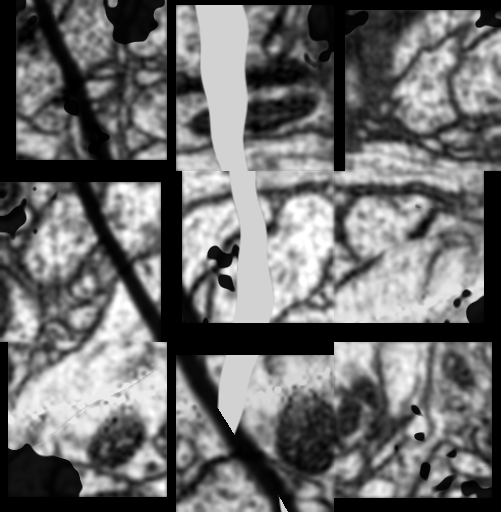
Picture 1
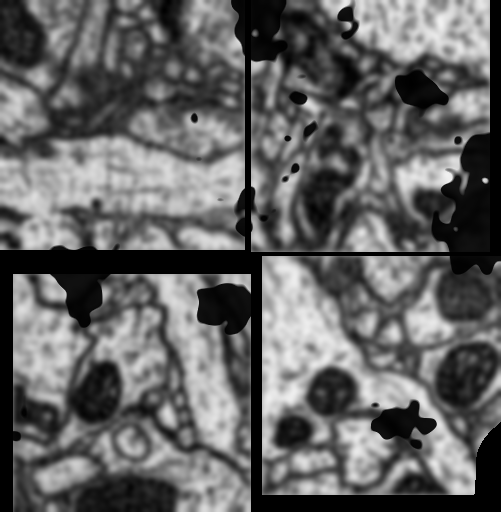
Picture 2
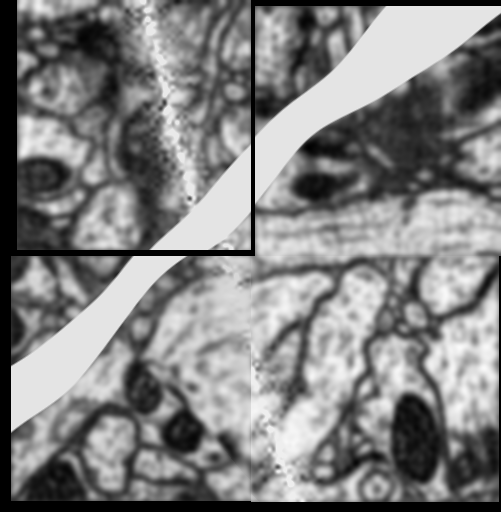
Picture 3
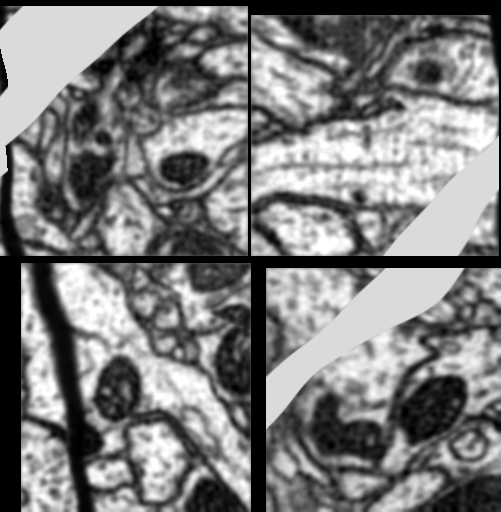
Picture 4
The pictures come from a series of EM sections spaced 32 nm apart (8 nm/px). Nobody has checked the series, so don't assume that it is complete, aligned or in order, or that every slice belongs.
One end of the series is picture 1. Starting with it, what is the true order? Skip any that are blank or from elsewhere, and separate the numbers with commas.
1, 3, 4, 2

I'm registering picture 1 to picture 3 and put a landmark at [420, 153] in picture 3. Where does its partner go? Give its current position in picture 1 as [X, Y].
[359, 96]

